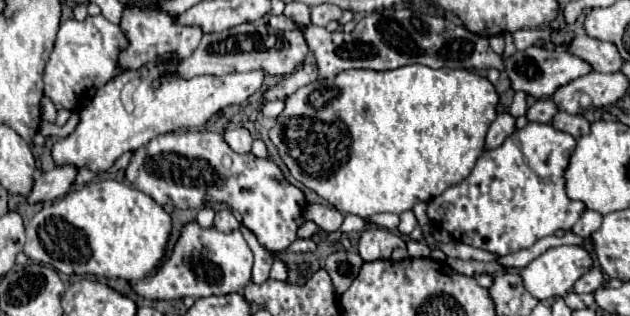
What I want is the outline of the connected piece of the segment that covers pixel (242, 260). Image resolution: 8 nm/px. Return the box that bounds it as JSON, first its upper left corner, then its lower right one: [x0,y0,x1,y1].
[132,221,252,299]

